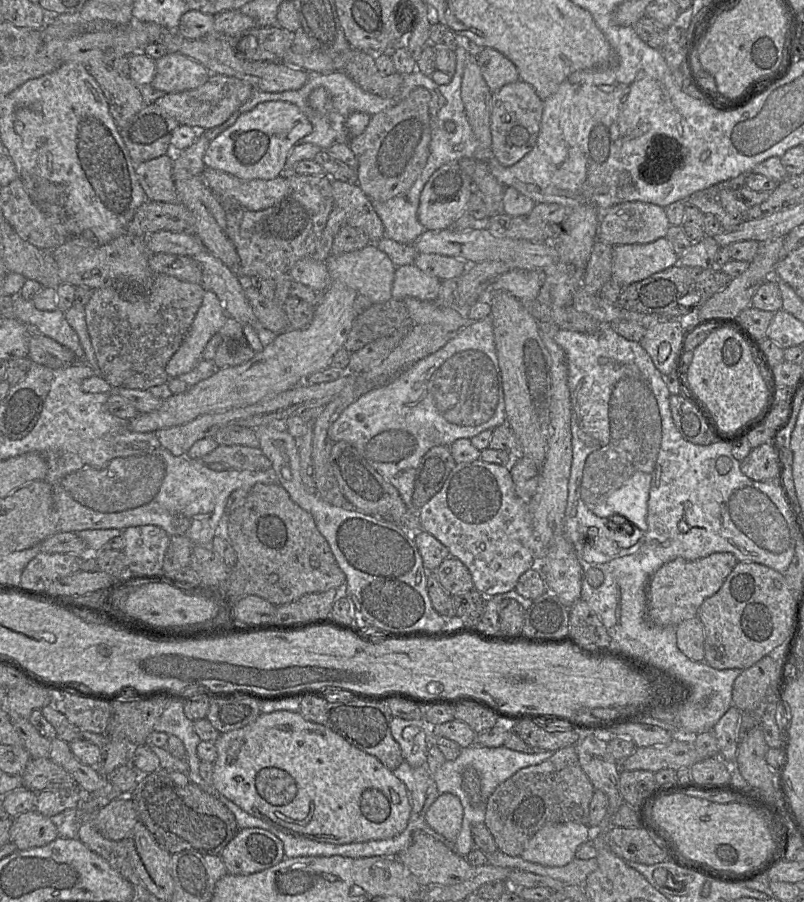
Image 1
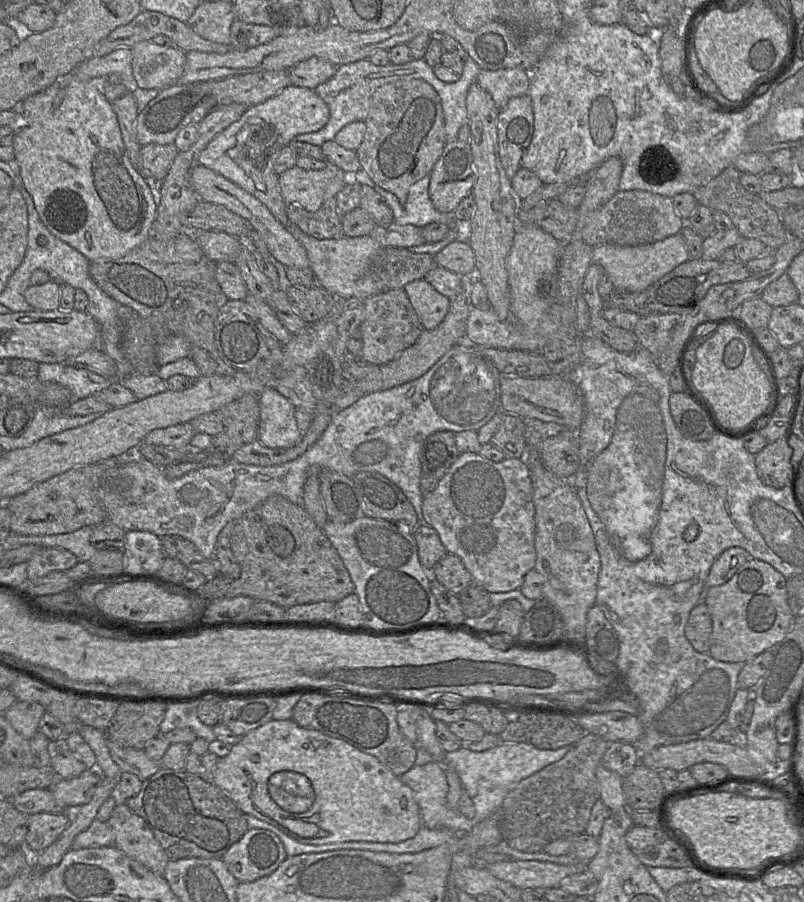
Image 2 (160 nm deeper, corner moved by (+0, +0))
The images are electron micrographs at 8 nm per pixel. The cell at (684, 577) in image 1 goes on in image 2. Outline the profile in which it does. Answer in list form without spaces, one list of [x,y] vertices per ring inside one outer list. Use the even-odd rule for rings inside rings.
[[[730,547],[725,549],[712,564],[705,587],[713,587],[727,582],[747,562],[751,555],[741,547]]]

